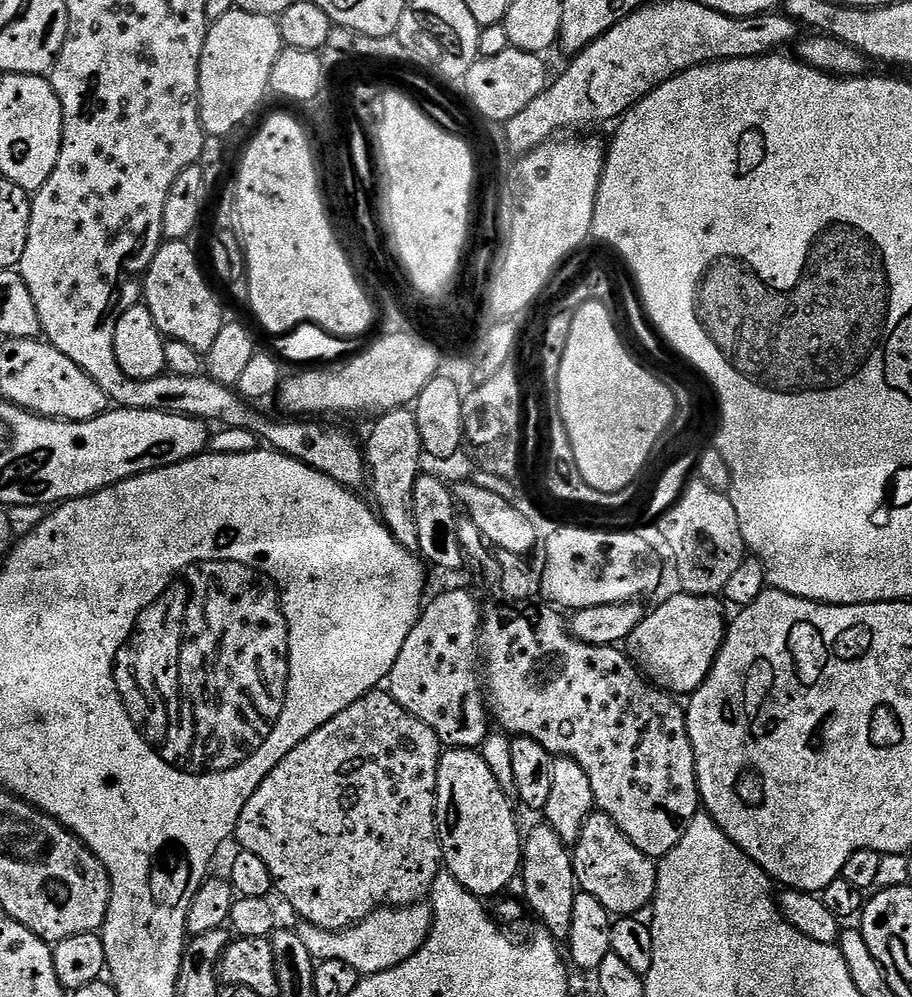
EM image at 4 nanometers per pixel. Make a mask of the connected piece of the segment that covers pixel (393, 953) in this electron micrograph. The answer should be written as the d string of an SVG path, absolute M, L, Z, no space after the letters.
M427 903L405 904L403 906L385 906L377 908L376 911L369 914L365 920L359 924L354 924L350 928L344 928L341 932L326 932L322 928L313 928L304 926L299 929L302 942L306 946L308 953L312 955L313 961L337 960L338 962L347 962L358 970L361 977L373 976L382 970L390 970L406 958L410 958L426 942L426 938L432 929L432 910Z

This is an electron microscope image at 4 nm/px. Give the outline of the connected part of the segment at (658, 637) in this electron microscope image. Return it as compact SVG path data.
M712 594L695 595L672 596L653 612L651 609L638 630L634 630L626 642L627 655L636 667L657 688L680 698L697 692L710 674L716 655L724 644L726 631L726 619L720 609L721 601Z

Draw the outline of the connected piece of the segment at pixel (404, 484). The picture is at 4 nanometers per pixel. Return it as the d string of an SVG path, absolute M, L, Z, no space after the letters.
M408 408L383 413L365 447L366 466L370 484L374 486L374 496L378 502L378 512L392 537L403 548L414 552L419 549L417 514L414 510L414 494L417 478L421 473L420 460L424 458L420 427L415 413Z

